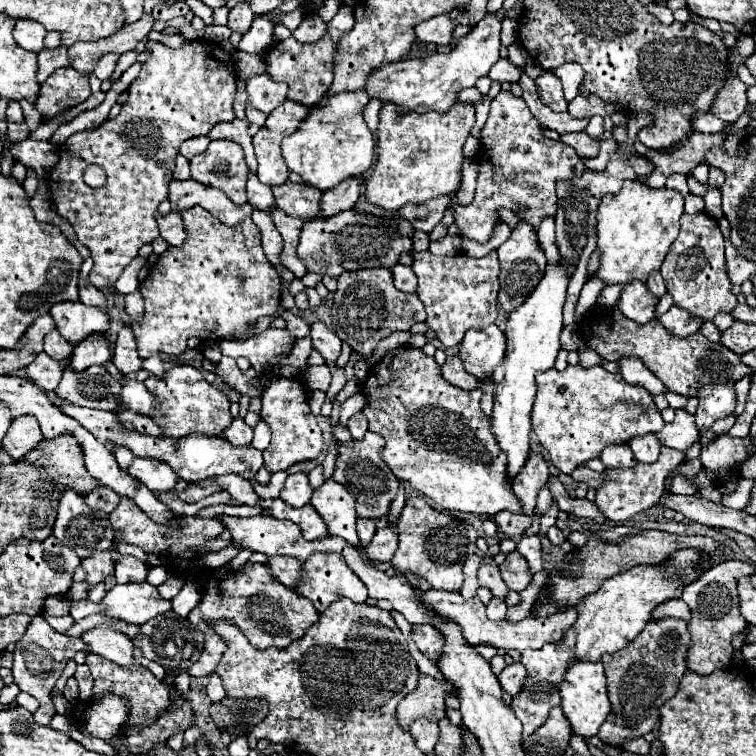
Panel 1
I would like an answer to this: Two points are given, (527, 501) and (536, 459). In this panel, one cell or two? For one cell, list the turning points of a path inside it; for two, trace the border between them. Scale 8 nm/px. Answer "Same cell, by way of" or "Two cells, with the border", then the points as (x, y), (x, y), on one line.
Same cell, by way of (531, 475)

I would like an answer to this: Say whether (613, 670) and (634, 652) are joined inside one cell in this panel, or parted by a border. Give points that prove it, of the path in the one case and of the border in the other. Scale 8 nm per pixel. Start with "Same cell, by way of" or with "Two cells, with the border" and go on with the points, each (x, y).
Same cell, by way of (625, 664)

